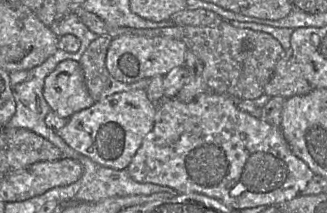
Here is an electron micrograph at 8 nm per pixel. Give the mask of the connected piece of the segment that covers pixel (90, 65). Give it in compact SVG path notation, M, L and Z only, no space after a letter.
M98 36L90 43L78 61L84 75L89 94L95 102L119 92L145 89L150 83L144 78L133 83L118 81L106 68L106 55L112 38Z

